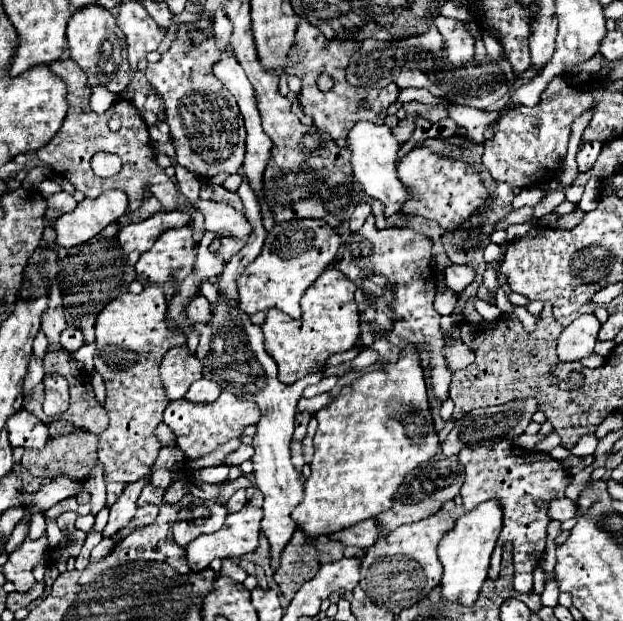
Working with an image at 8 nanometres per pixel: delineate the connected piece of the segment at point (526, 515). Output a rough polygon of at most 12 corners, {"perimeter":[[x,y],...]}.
{"perimeter":[[511,442],[463,448],[461,498],[503,504],[515,590],[533,590],[569,472]]}

